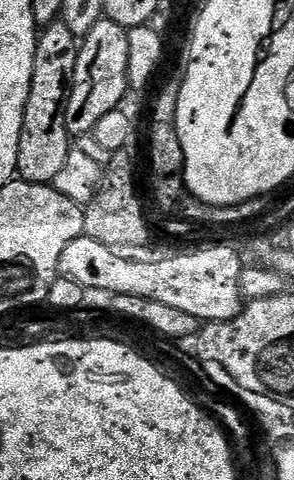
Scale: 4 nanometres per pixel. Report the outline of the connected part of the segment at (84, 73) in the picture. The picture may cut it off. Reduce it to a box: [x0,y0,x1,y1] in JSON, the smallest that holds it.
[66,18,128,137]

